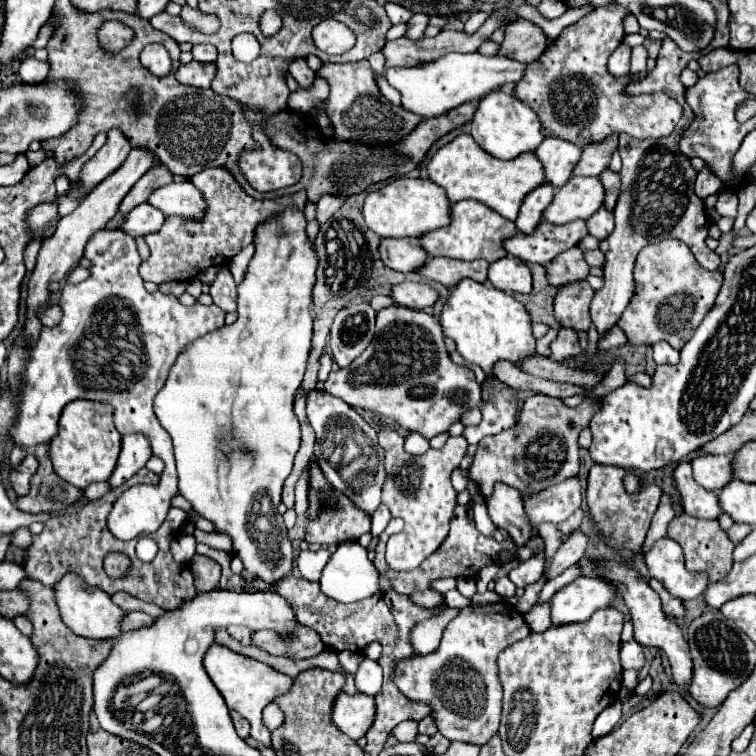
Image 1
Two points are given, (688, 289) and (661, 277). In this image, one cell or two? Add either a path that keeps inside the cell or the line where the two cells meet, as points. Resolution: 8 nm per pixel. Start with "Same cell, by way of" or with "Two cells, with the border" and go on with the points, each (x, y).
Same cell, by way of (678, 282)

